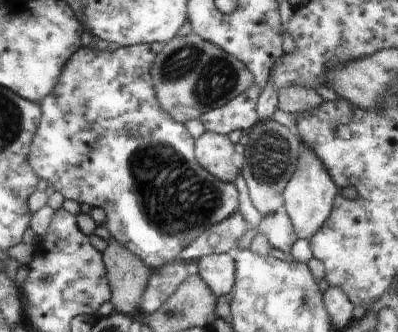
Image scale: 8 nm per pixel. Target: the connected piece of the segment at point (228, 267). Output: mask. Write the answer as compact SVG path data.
M209 254L199 260L196 272L214 296L224 296L234 288L236 282L234 263L228 254Z

